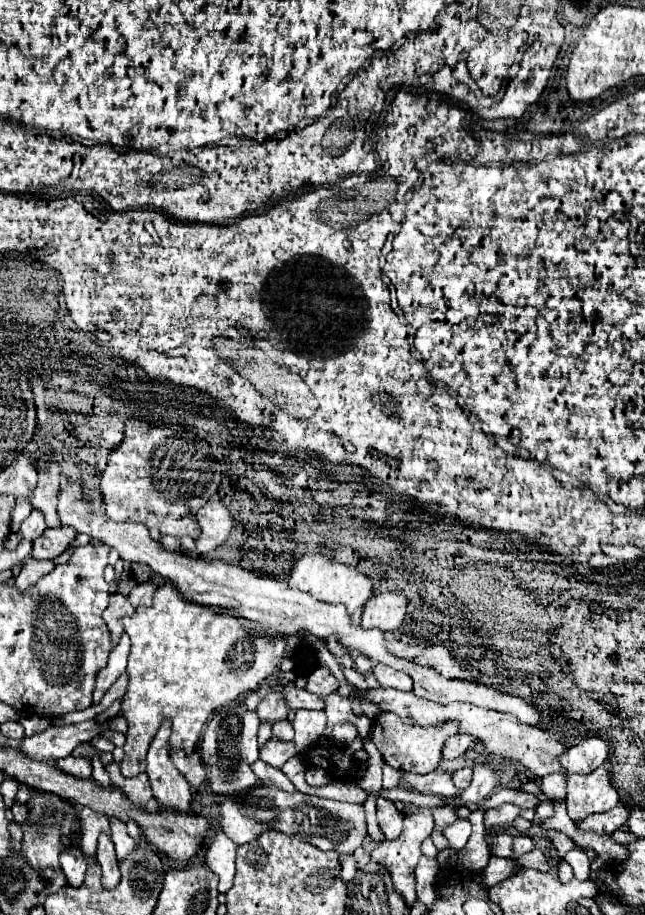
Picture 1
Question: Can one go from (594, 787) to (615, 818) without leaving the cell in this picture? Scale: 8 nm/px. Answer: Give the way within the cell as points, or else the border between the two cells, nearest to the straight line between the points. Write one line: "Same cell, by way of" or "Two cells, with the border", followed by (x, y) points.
Two cells, with the border (580, 821), (593, 814), (605, 813), (620, 804)

